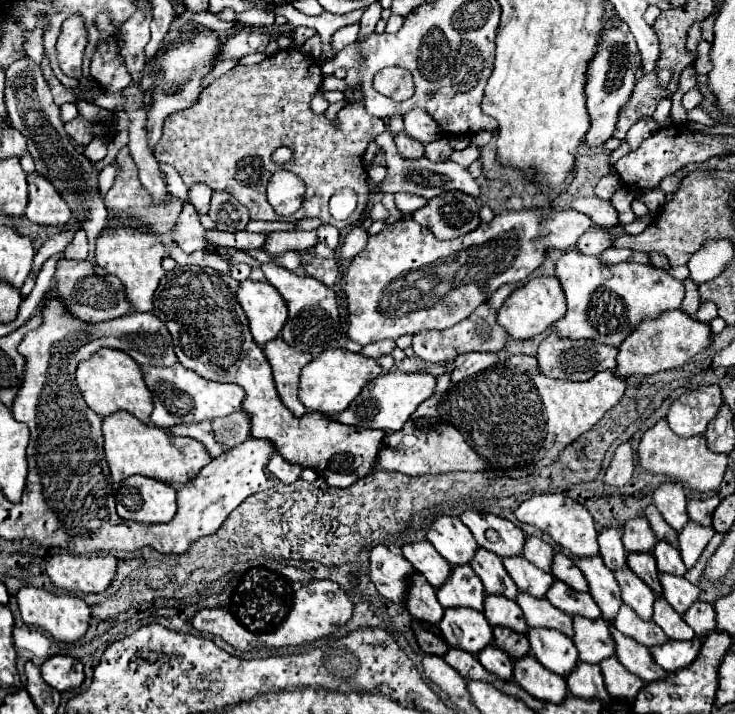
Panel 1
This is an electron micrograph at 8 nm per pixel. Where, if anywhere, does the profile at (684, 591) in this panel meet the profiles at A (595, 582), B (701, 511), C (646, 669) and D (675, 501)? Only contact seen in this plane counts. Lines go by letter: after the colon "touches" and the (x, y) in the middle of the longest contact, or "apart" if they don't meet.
A: apart
B: apart
C: apart
D: apart

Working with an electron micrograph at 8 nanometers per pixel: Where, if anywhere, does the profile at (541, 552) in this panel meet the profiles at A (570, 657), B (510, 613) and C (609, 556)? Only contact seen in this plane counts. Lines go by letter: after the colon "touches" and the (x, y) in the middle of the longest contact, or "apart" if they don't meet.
A: apart
B: apart
C: apart

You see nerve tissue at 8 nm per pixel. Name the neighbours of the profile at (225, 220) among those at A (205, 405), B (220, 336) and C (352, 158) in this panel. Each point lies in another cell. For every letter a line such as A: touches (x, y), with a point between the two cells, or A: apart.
A: apart
B: apart
C: touches (237, 199)

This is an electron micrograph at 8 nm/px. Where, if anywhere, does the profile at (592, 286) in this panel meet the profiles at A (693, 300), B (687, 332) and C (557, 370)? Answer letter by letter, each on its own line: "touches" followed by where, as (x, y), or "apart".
A: touches (684, 294)
B: touches (645, 318)
C: touches (585, 338)

